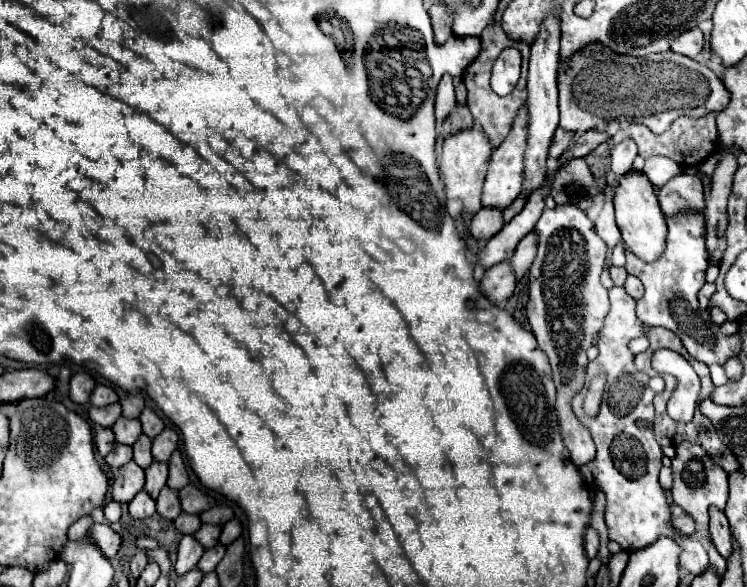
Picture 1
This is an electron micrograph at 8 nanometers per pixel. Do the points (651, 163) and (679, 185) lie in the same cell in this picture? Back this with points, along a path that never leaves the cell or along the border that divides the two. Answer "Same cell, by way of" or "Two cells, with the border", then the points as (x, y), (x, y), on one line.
Two cells, with the border (655, 191), (662, 188), (668, 180), (683, 172)

